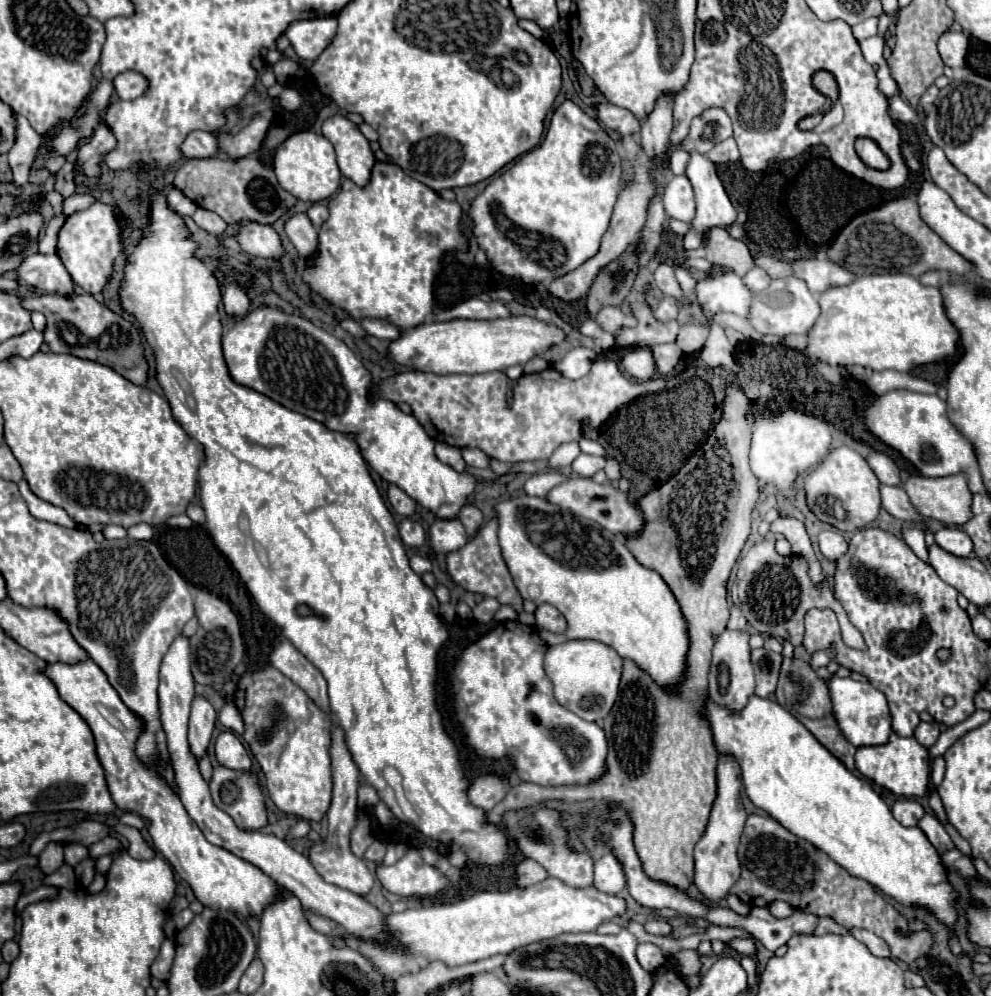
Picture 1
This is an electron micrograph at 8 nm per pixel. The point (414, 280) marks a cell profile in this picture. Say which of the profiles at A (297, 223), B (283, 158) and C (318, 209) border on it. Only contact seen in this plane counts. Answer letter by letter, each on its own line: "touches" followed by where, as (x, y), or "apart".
A: touches (318, 249)
B: touches (335, 192)
C: touches (328, 216)

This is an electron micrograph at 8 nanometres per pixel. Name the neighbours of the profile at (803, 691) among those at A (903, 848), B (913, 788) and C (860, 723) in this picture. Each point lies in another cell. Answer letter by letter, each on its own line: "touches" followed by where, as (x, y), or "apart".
A: touches (814, 736)
B: touches (854, 757)
C: touches (836, 719)

